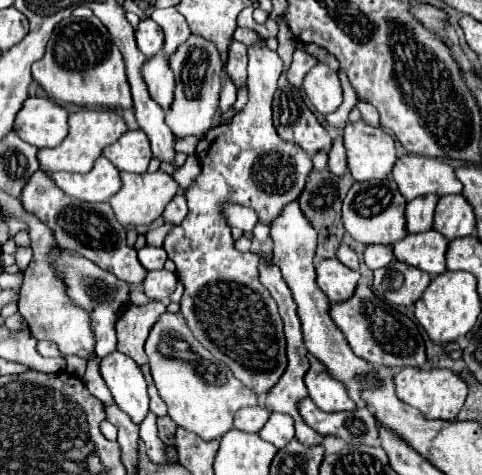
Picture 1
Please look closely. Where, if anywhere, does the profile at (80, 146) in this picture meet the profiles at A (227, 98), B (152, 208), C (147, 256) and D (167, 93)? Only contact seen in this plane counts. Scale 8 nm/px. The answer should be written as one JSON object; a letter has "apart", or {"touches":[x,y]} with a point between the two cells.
{"A":"apart","B":"apart","C":"apart","D":"apart"}

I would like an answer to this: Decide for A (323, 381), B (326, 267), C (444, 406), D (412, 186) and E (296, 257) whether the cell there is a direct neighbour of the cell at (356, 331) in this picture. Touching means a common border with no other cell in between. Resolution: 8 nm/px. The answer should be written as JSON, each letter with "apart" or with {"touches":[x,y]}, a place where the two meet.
{"A":"apart","B":{"touches":[350,296]},"C":{"touches":[414,366]},"D":"apart","E":{"touches":[347,341]}}

